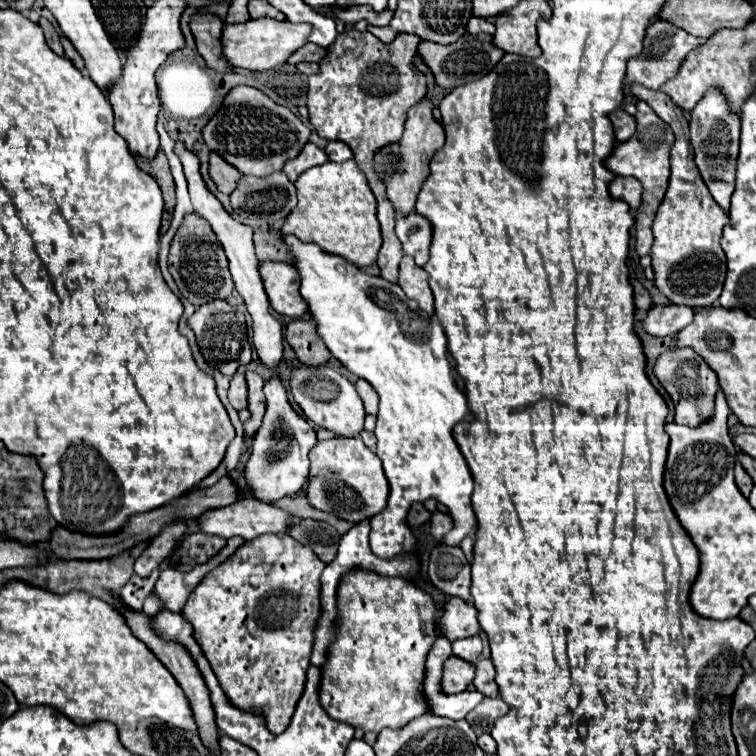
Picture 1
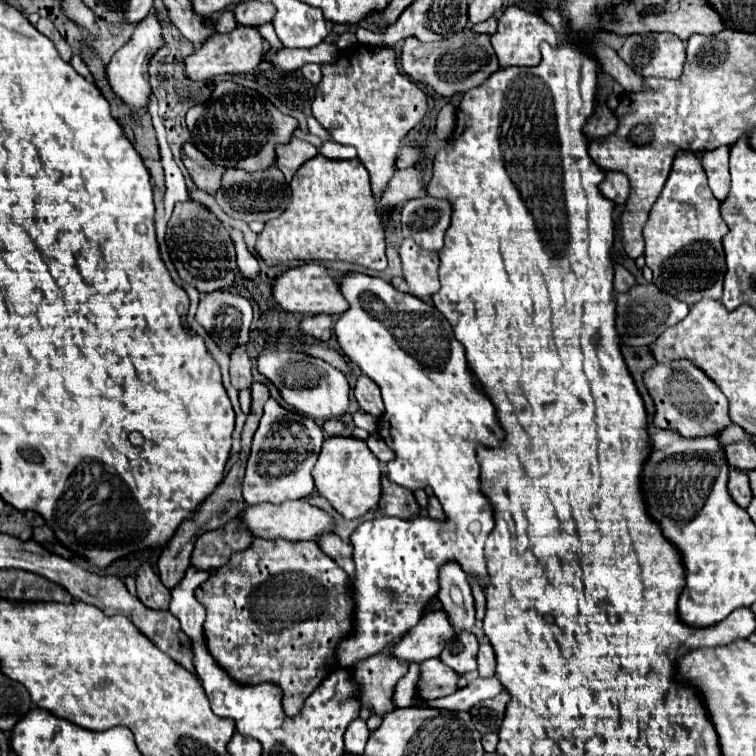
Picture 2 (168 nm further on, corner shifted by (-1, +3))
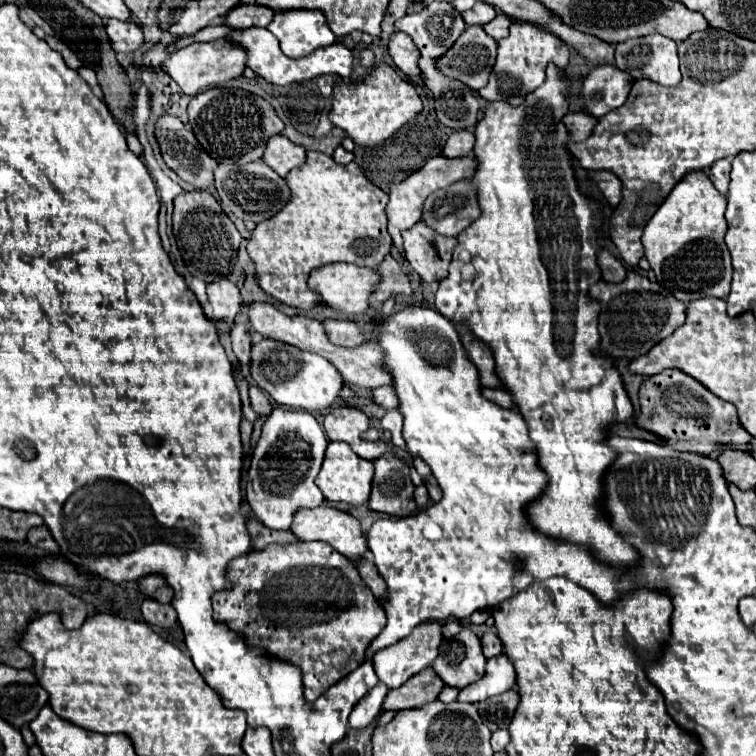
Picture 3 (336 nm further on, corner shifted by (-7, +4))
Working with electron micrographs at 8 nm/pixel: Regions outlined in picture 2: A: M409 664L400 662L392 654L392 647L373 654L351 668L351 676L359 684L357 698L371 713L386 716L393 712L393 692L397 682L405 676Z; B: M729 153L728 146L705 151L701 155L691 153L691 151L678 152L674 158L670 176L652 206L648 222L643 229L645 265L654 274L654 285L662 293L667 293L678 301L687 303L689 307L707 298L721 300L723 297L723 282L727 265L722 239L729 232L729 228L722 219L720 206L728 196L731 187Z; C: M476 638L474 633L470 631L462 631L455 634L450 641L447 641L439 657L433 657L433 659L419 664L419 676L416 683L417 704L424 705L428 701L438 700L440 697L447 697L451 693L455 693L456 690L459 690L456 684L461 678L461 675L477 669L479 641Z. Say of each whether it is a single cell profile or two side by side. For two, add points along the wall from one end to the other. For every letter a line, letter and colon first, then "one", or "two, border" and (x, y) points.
A: one
B: two, border (700, 155), (699, 161), (705, 173), (710, 192), (720, 202)
C: two, border (438, 658), (449, 667), (460, 675)

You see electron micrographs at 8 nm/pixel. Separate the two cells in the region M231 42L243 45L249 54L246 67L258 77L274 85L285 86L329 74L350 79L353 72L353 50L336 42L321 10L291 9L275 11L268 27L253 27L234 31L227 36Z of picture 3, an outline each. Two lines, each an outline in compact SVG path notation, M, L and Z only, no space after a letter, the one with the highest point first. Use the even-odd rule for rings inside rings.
M321 10L275 11L267 30L276 36L282 52L289 58L306 56L317 48L331 46L337 41Z
M253 27L234 31L227 36L231 42L243 45L249 54L246 67L253 70L258 77L274 85L285 86L315 79L320 75L329 74L350 79L353 72L354 62L353 50L349 50L344 44L335 42L331 46L317 48L306 56L300 58L289 58L286 56L279 45L279 40L272 35L267 27Z

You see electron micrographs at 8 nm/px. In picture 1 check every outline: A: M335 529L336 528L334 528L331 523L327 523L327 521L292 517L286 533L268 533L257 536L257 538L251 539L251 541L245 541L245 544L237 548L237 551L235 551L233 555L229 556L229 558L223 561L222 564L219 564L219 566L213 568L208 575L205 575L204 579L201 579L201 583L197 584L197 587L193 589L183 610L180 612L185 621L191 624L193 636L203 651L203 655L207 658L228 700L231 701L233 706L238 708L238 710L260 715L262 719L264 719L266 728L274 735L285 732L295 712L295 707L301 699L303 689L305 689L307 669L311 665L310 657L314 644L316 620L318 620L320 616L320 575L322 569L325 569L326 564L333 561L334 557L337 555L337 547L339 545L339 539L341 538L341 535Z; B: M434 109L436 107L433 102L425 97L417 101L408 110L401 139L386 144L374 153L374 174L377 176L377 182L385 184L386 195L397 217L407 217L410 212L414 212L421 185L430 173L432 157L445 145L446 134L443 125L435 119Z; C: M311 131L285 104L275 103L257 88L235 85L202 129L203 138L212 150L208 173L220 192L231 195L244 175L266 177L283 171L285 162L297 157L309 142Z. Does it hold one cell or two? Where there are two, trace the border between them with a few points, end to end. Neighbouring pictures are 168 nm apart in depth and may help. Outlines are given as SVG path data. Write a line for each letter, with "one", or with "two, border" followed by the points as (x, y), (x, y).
A: two, border (286, 532), (309, 547), (325, 565)
B: one
C: two, border (212, 152), (215, 151), (239, 172), (244, 174)

